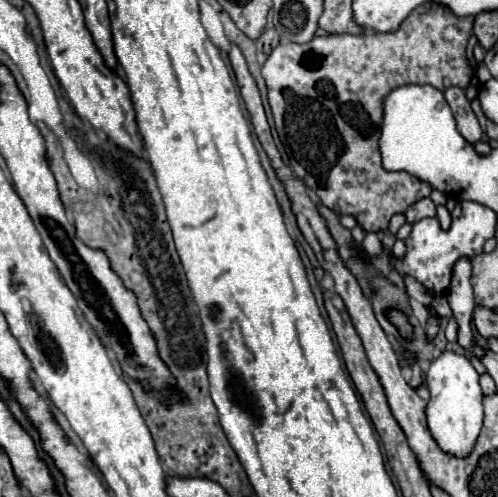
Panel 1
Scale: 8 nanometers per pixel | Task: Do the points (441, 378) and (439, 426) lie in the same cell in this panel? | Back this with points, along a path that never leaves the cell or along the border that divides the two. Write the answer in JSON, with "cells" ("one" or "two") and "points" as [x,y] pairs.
{"cells":"one","points":[[447,372],[452,402]]}

